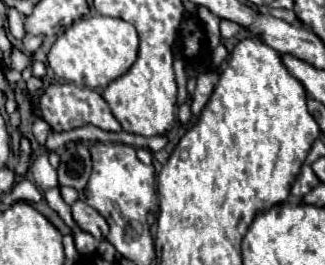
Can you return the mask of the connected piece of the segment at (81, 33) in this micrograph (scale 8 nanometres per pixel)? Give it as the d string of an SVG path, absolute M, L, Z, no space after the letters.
M89 16L75 20L51 46L47 64L65 82L85 88L105 88L109 82L125 74L137 58L139 38L135 28L119 18Z

